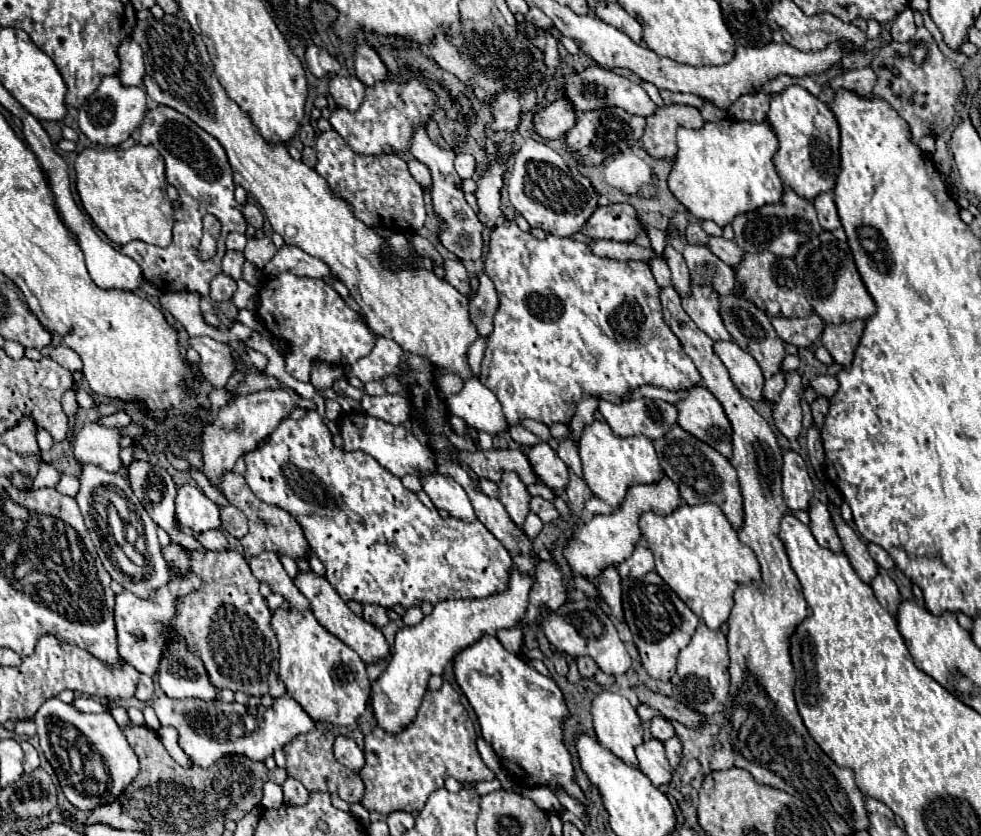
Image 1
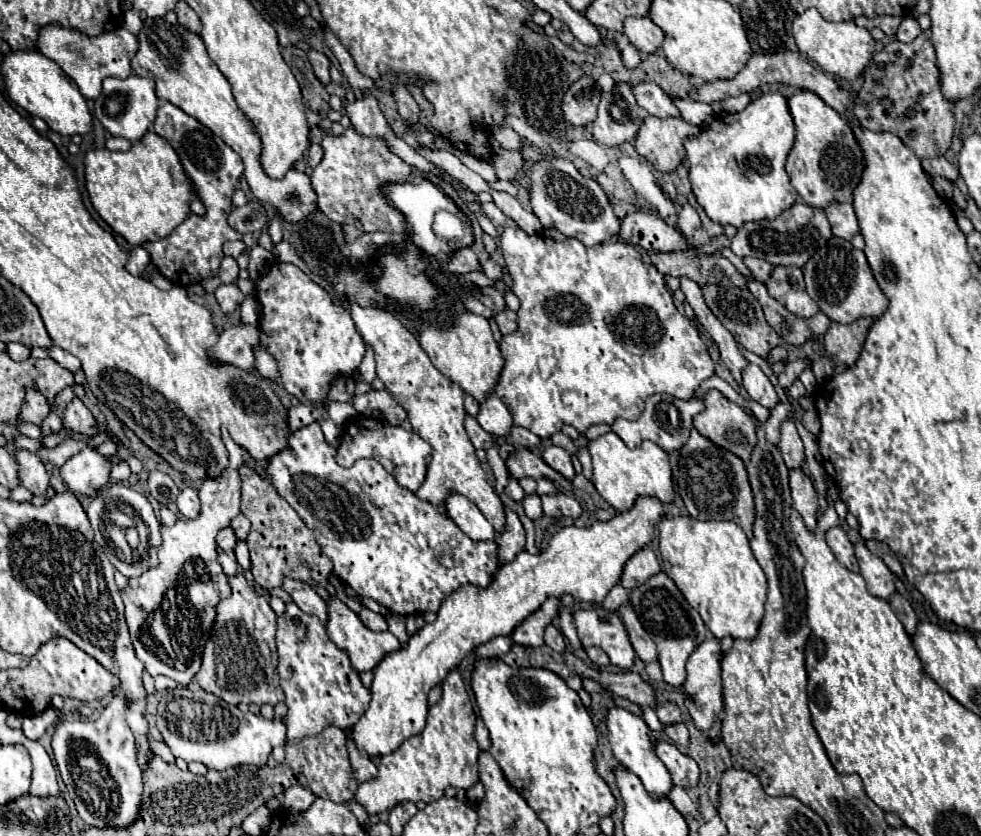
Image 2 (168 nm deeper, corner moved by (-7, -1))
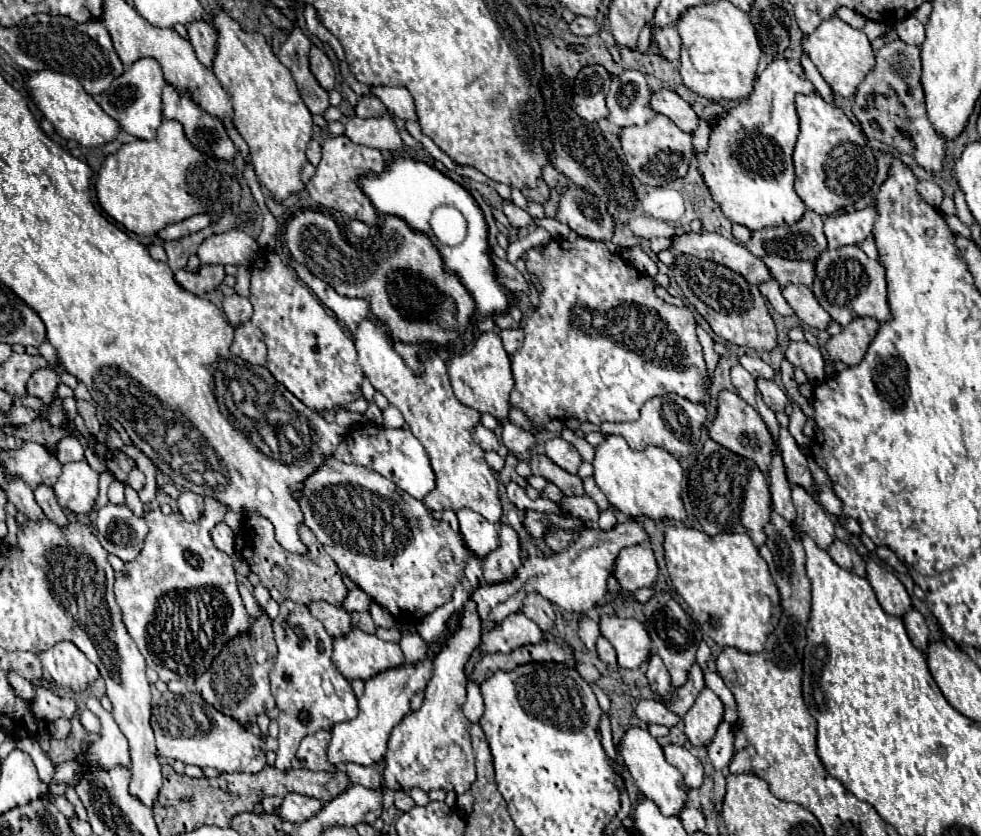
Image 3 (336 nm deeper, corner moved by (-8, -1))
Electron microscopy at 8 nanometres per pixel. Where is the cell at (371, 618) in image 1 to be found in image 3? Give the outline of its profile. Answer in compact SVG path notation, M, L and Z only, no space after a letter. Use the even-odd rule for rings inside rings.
M353 612L351 622L353 622L353 626L357 626L359 630L363 630L367 634L375 634L375 630L377 630L369 612Z

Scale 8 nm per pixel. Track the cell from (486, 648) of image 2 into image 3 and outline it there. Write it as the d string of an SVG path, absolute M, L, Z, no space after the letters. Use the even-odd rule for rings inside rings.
M473 682L467 686L467 702L463 704L463 714L473 724L479 722L479 718L483 716L483 698L481 698L479 686Z

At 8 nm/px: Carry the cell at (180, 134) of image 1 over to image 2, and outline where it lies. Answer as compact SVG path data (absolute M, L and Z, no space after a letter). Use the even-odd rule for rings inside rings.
M162 102L158 106L158 116L154 122L154 132L170 142L170 146L180 156L180 162L184 166L186 176L192 182L192 188L200 202L206 206L206 214L190 214L168 238L156 240L156 242L144 242L142 248L148 250L152 266L168 278L174 286L190 286L198 284L206 278L218 276L220 262L224 258L222 246L228 240L242 240L244 234L232 230L226 224L228 214L234 210L232 194L236 190L236 184L244 172L244 164L240 156L224 144L222 138L218 138L212 130L208 130L204 124L200 124L196 118L184 114L178 106L170 102Z

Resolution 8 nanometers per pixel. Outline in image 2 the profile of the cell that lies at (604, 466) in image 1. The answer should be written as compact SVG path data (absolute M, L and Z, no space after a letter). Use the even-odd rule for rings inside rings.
M614 432L598 436L588 442L588 450L592 456L594 476L592 482L598 494L618 512L626 512L632 508L638 496L654 496L660 502L672 502L672 470L668 462L668 454L654 442L644 440L636 448L628 448Z

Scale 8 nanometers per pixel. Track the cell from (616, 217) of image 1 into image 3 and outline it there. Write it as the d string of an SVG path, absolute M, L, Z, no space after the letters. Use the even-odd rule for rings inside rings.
M709 232L681 234L673 238L671 250L723 264L733 272L741 274L749 284L755 284L755 286L773 278L765 262L753 256L745 244L727 240L721 234L709 234Z

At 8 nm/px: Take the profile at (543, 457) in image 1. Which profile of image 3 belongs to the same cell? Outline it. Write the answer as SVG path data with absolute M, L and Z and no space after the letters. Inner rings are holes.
M555 436L555 438L549 438L545 442L545 450L547 450L547 456L557 464L561 466L563 470L571 472L571 474L577 474L577 468L579 464L583 462L577 448L573 444L569 444L567 440L563 440L561 436Z

